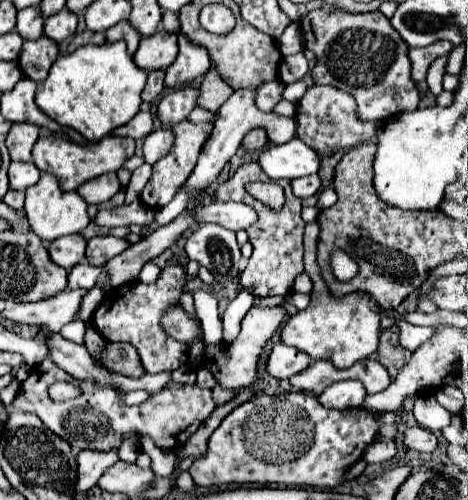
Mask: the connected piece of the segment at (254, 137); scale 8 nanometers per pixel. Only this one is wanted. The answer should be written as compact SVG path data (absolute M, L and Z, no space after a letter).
M261 128L247 132L247 136L243 138L243 148L247 152L261 152L265 146L267 146L267 134Z

